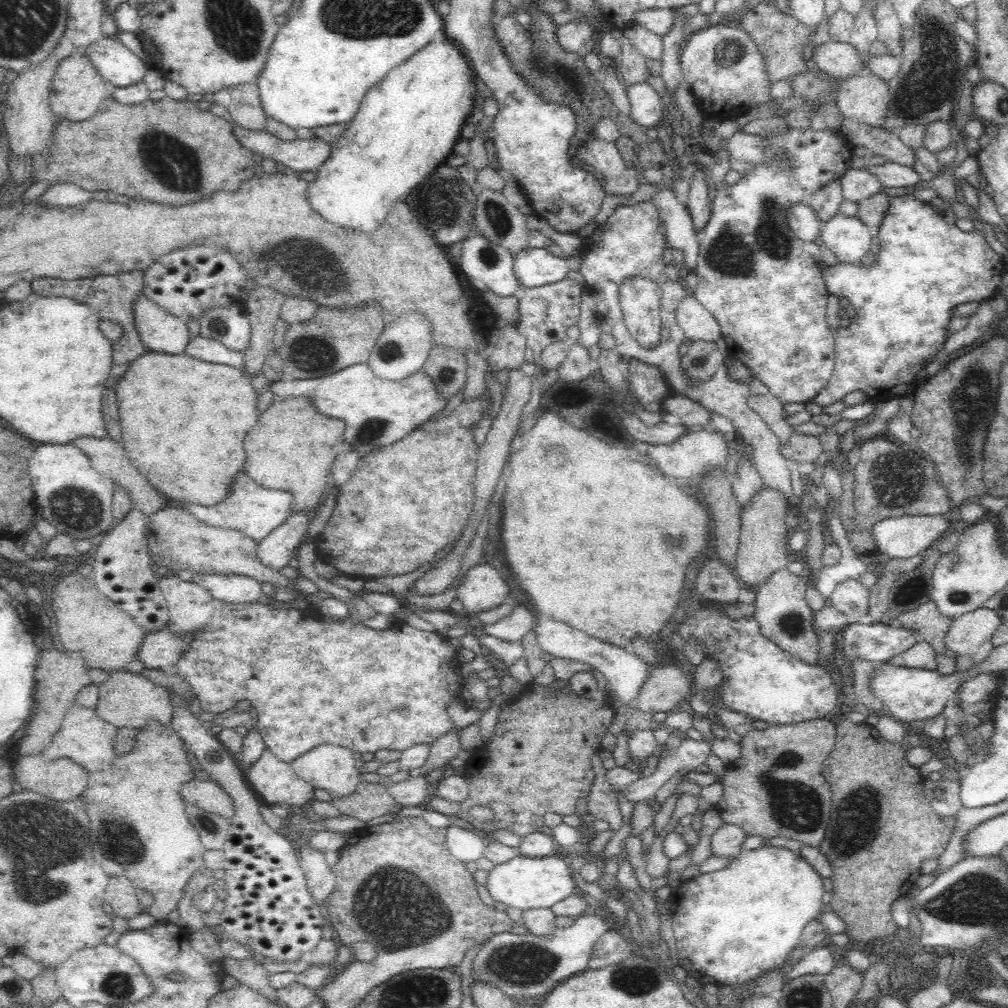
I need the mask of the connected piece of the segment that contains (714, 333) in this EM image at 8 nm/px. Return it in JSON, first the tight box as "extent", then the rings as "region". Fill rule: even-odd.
{"extent":[677,294,721,341],"region":[[[692,294],[679,302],[677,323],[688,340],[716,341],[721,337],[719,322]]]}

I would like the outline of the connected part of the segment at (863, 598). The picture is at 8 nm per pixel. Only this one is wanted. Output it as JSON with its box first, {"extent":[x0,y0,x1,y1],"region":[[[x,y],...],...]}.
{"extent":[830,579,869,621],"region":[[[856,579],[840,582],[830,598],[832,607],[852,621],[869,612],[869,590]]]}

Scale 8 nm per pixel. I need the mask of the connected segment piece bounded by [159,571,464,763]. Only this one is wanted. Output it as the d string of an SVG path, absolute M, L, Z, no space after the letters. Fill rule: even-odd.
M159 571L159 586L169 608L169 622L167 627L171 634L177 636L191 636L188 650L182 654L182 658L176 664L176 674L180 675L192 688L194 695L198 697L202 710L220 714L234 707L240 700L248 700L250 705L257 710L259 731L264 739L266 749L271 750L280 760L290 763L298 755L312 750L316 745L326 743L338 745L354 752L373 752L380 749L406 750L414 745L422 743L432 744L441 734L454 731L452 722L446 709L450 703L460 702L460 690L464 687L464 677L459 670L463 665L458 655L458 645L445 637L440 637L436 632L424 632L417 630L408 624L402 624L402 628L372 630L359 622L359 617L348 616L340 622L325 622L321 614L308 607L298 608L270 608L260 602L232 604L226 603L212 596L194 582L184 582L177 575L166 578Z

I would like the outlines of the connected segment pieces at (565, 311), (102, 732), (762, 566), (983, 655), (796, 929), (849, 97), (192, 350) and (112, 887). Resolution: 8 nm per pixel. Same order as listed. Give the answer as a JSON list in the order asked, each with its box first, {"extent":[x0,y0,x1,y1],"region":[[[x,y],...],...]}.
[{"extent":[518,277,583,356],"region":[[[564,277],[552,284],[525,289],[523,297],[519,300],[518,331],[524,335],[526,346],[532,349],[535,356],[540,356],[542,350],[552,342],[567,340],[568,328],[580,320],[583,286],[574,279]]]},{"extent":[40,704,118,772],"region":[[[72,704],[65,714],[58,732],[52,736],[52,740],[44,746],[44,750],[40,754],[47,762],[66,757],[72,759],[76,764],[80,764],[84,770],[96,772],[96,770],[104,769],[104,766],[110,764],[112,758],[117,756],[114,753],[114,738],[116,738],[118,729],[96,715],[94,709]]]},{"extent":[734,484,791,590],"region":[[[762,484],[760,490],[752,496],[752,500],[748,504],[742,504],[742,507],[743,510],[739,514],[741,528],[737,569],[734,574],[739,581],[744,582],[746,588],[756,590],[774,572],[784,569],[788,564],[788,546],[785,538],[788,538],[788,532],[791,529],[784,522],[789,516],[788,498],[779,490]]]},{"extent":[944,607,1002,672],"region":[[[986,607],[976,608],[956,617],[944,638],[948,650],[956,652],[955,672],[964,672],[988,658],[994,648],[992,636],[1002,624],[1002,617]]]},{"extent":[668,845,827,986],"region":[[[764,845],[756,850],[742,850],[740,856],[732,859],[730,866],[714,872],[700,873],[693,879],[687,879],[675,887],[669,899],[668,908],[671,912],[673,933],[676,937],[678,964],[701,984],[708,983],[718,986],[740,985],[747,983],[762,973],[776,967],[781,961],[786,959],[789,952],[794,950],[798,940],[802,936],[804,927],[810,920],[820,918],[820,914],[827,908],[823,903],[824,887],[822,877],[808,864],[807,860],[801,857],[798,851],[790,851],[786,848],[772,847]]]},{"extent":[837,72,890,127],"region":[[[867,72],[840,84],[837,106],[841,114],[852,121],[880,127],[887,118],[890,100],[889,84]]]},{"extent":[185,335,243,369],"region":[[[198,335],[191,338],[185,347],[185,354],[192,358],[214,364],[227,364],[237,369],[243,368],[243,354],[226,348],[220,341]]]},{"extent":[105,876,143,918],"region":[[[125,876],[109,877],[105,890],[105,902],[112,906],[113,912],[120,918],[133,918],[138,916],[143,909],[138,900],[136,888]]]}]

